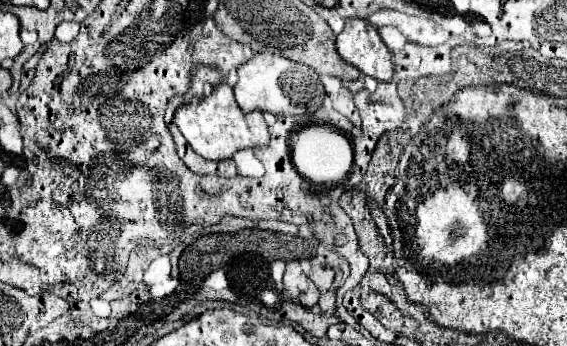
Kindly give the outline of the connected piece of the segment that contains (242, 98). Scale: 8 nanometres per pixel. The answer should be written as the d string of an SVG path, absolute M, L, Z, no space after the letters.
M256 54L252 60L238 68L238 84L234 86L234 96L242 112L270 112L278 116L310 116L314 114L326 96L320 74L304 64L290 62L282 56Z

